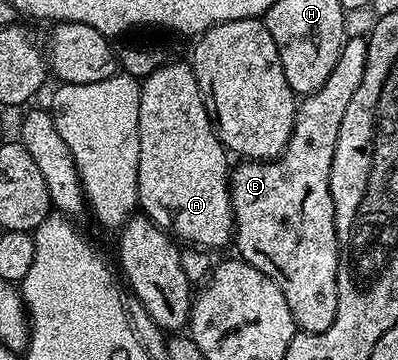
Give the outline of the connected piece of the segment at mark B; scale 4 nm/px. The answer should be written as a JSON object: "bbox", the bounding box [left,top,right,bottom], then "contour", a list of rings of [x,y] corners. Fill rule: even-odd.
{"bbox":[230,37,368,334],"contour":[[[347,37],[340,60],[336,60],[336,68],[332,68],[332,76],[328,76],[326,83],[314,94],[307,94],[297,103],[294,111],[294,134],[286,146],[286,153],[279,158],[268,162],[251,162],[249,160],[239,161],[230,172],[230,203],[234,213],[234,236],[233,245],[238,245],[237,253],[242,261],[252,264],[264,276],[268,276],[284,292],[284,300],[288,300],[288,308],[294,317],[295,327],[299,331],[308,334],[319,334],[328,328],[332,328],[332,320],[336,320],[336,300],[338,299],[338,268],[340,265],[340,251],[336,240],[336,220],[334,219],[334,205],[332,204],[332,192],[330,191],[330,173],[332,172],[332,156],[336,152],[336,140],[340,136],[340,120],[344,120],[344,112],[348,112],[348,104],[352,96],[356,96],[356,88],[360,88],[360,80],[364,80],[364,68],[368,60],[367,39]]]}

